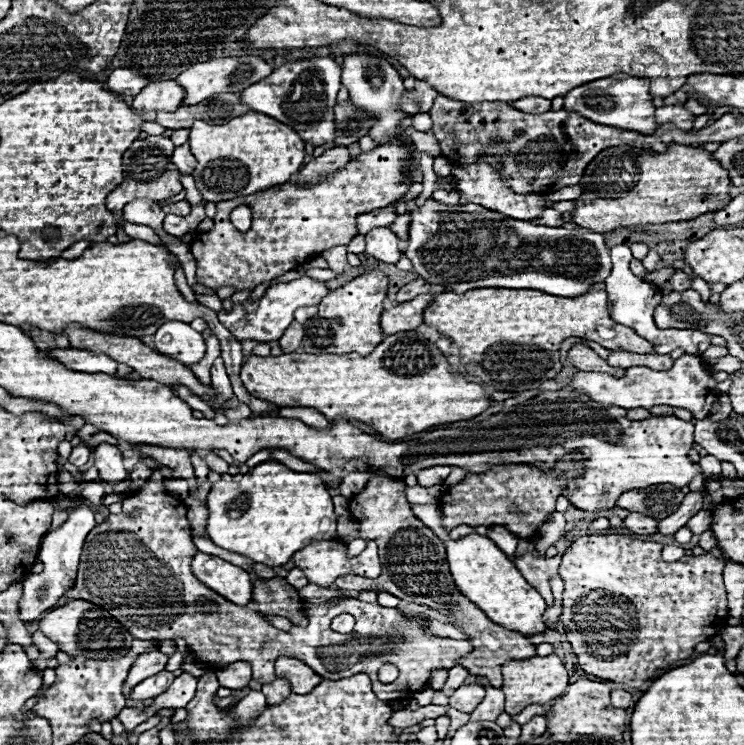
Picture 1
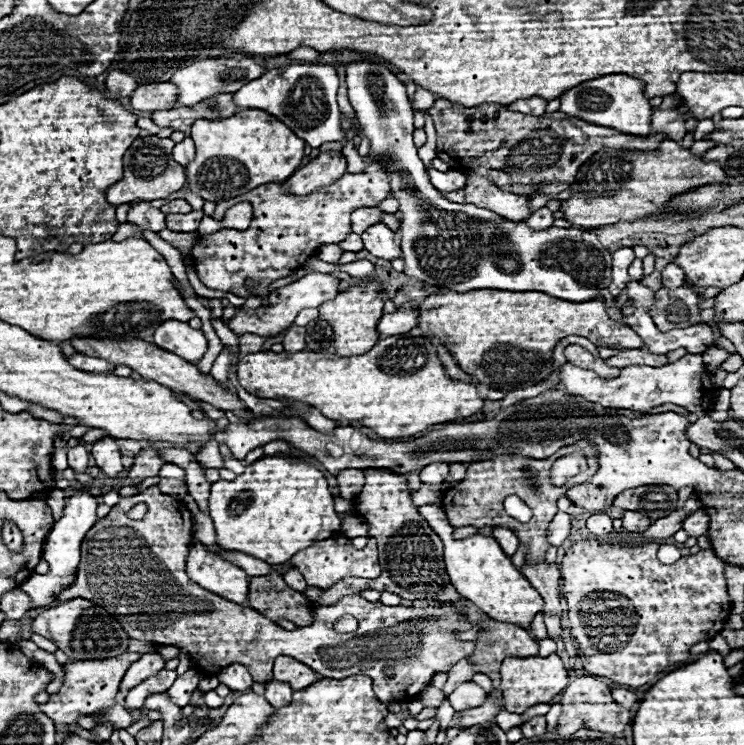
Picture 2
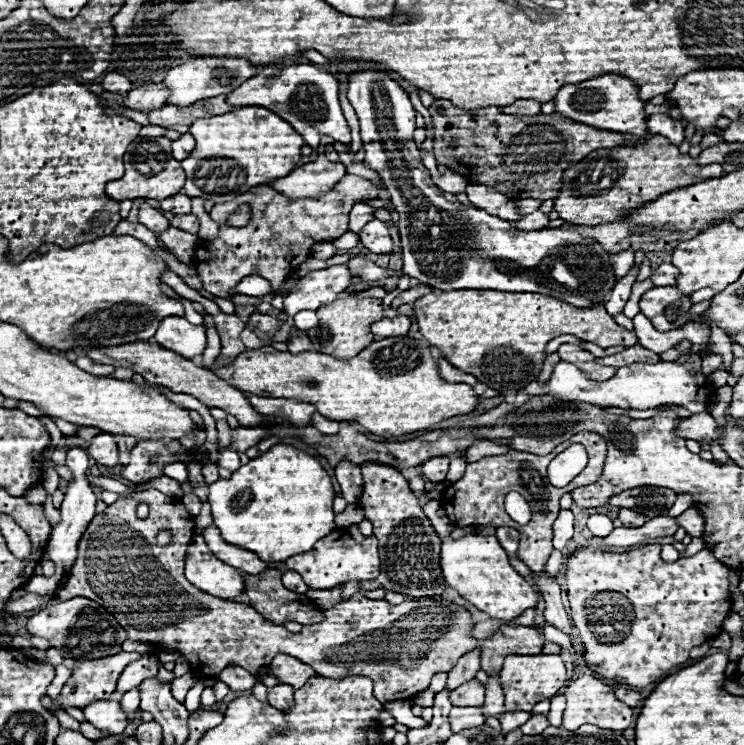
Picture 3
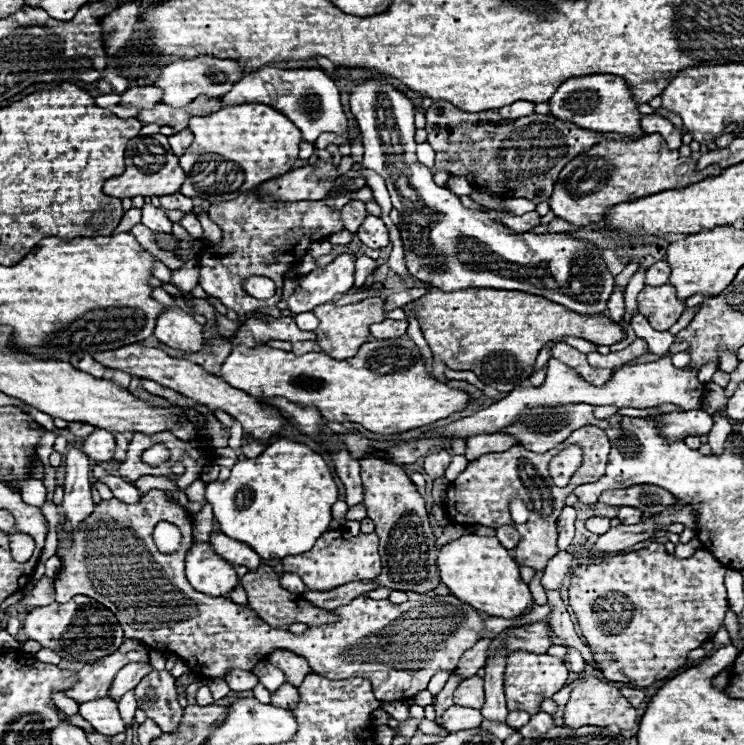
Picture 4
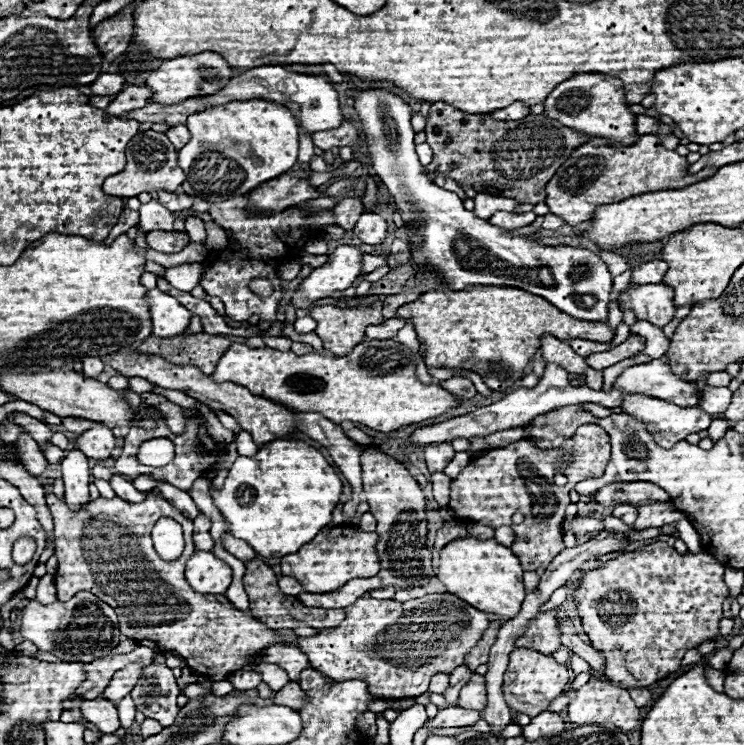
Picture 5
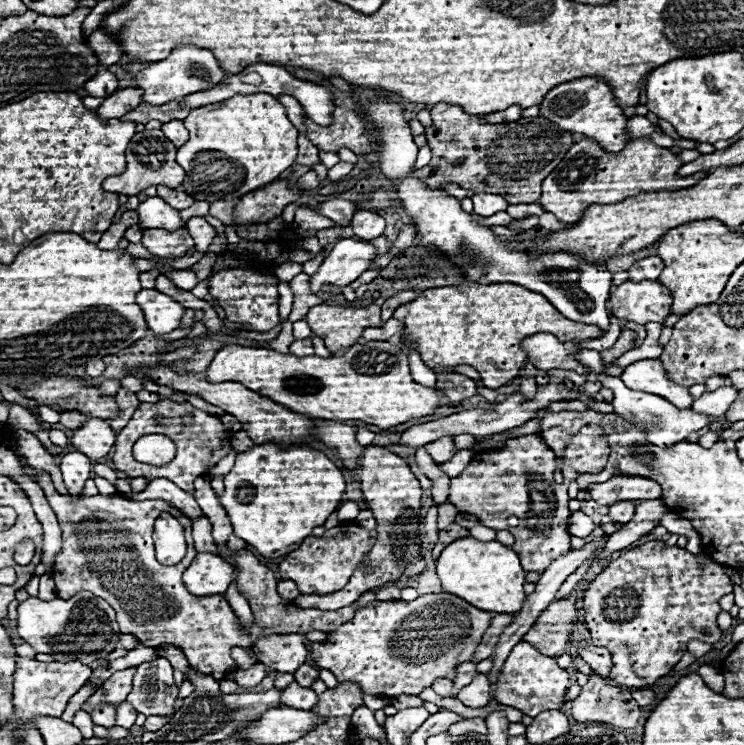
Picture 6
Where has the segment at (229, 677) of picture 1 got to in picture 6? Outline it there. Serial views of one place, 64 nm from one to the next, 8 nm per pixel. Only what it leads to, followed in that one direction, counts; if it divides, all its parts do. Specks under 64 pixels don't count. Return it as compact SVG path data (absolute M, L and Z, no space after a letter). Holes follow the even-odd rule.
M256 662L256 664L250 666L248 670L236 670L236 672L234 672L234 682L236 682L240 688L252 688L252 686L258 686L264 676L266 676L264 664Z

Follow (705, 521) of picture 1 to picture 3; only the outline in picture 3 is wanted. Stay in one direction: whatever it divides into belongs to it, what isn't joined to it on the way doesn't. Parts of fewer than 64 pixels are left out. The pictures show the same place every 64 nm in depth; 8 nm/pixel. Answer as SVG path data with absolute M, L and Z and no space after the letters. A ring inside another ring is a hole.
M688 508L684 514L678 516L678 524L692 536L692 538L698 538L702 536L702 528L704 528L704 518L700 516L700 510L698 508Z

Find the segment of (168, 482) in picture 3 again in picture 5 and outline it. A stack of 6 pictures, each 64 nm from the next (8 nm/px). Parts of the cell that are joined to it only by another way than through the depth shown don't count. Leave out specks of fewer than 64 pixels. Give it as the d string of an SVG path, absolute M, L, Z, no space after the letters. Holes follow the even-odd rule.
M138 476L132 484L134 484L140 492L150 492L150 490L154 490L160 482L158 482L158 480L152 480L152 476Z

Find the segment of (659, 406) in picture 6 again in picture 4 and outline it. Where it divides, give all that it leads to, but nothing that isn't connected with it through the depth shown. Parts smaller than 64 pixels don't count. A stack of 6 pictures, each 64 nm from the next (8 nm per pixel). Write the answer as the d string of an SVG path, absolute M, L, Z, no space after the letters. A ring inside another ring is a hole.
M688 410L688 412L670 412L656 414L654 418L662 420L662 432L668 440L680 440L686 436L708 436L714 422L712 416L704 410Z

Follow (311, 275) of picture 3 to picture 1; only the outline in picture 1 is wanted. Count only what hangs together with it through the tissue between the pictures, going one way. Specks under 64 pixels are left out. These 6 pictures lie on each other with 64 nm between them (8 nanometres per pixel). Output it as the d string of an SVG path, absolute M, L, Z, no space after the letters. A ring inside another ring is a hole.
M296 278L292 282L282 282L276 286L270 286L262 298L254 300L254 302L242 302L242 304L234 304L232 310L220 310L218 318L220 322L230 330L230 334L242 342L242 340L256 340L256 342L272 342L278 340L284 330L290 326L292 322L292 314L296 312L296 308L300 306L312 306L312 304L320 304L320 300L328 294L330 290L324 286L324 282L314 282L312 278Z

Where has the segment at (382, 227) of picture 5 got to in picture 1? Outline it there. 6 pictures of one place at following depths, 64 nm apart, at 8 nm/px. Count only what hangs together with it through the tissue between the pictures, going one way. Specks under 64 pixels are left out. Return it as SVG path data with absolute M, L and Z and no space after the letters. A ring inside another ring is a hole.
M374 228L366 234L366 254L386 264L396 264L402 258L400 240L390 228Z

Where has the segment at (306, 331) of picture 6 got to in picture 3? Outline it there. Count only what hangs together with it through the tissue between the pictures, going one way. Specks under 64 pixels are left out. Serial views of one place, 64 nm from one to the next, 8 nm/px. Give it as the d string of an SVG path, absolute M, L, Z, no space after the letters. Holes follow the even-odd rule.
M304 310L304 312L300 312L300 314L294 316L294 326L300 328L300 330L314 328L316 324L318 324L318 316L316 316L316 312L308 312L308 310Z

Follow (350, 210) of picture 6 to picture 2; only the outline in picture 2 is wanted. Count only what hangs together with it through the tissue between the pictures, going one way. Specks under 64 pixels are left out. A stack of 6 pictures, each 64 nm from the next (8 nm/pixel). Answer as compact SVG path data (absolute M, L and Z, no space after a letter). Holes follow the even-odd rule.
M358 208L352 212L352 232L360 234L368 224L380 224L382 222L382 210L380 208Z

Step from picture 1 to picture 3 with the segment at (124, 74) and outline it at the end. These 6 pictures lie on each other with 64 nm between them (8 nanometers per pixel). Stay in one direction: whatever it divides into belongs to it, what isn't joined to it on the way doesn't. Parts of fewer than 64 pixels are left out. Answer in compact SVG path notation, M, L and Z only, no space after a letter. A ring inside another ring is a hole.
M108 72L102 86L104 86L104 90L114 92L114 94L122 94L122 96L124 96L124 92L130 92L134 88L134 84L126 76L122 76L118 72Z

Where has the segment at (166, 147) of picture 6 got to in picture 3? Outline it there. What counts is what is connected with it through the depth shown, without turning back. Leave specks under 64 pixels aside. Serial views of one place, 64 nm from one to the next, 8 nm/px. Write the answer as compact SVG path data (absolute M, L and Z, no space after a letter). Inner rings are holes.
M168 156L164 162L164 168L156 174L150 170L136 170L132 164L126 164L126 174L120 180L106 184L106 194L116 202L136 198L164 200L178 194L186 182L186 174L180 168L180 162L172 156Z

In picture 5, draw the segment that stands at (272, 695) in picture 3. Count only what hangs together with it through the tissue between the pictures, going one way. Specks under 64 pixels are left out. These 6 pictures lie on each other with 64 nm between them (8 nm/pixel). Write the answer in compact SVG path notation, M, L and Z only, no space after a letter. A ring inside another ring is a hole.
M288 682L282 690L274 694L274 704L288 704L288 708L302 708L306 704L306 694L298 682Z

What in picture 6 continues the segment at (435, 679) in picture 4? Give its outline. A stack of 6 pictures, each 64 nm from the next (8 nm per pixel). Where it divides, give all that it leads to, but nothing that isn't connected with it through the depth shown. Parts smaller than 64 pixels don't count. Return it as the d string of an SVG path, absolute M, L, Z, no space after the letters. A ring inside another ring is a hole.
M438 678L438 680L434 680L432 690L434 690L436 694L440 694L440 696L452 696L452 680L448 680L448 678Z

